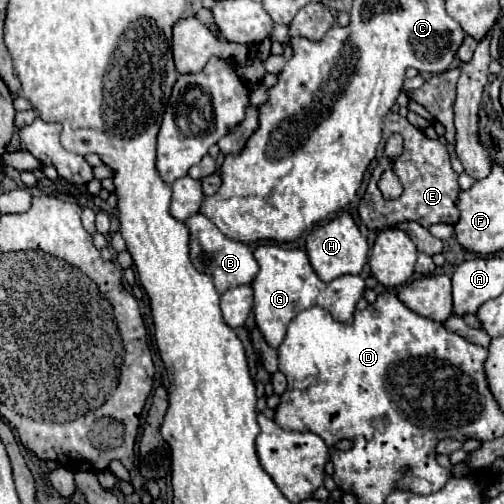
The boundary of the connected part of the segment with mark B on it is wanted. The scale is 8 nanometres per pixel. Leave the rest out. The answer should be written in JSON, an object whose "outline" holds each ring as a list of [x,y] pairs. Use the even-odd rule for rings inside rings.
{"outline":[[[196,213],[192,217],[186,219],[186,225],[190,229],[190,259],[192,265],[214,277],[214,287],[218,293],[224,293],[230,287],[238,287],[238,285],[246,285],[252,283],[256,273],[258,273],[258,263],[252,255],[252,249],[244,243],[236,243],[232,239],[228,239],[226,235],[222,235],[222,231],[202,213]]]}

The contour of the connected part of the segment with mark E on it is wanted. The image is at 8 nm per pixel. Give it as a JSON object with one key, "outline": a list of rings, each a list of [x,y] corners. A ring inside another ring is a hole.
{"outline":[[[388,113],[384,117],[384,135],[382,135],[382,143],[378,147],[376,167],[372,171],[370,183],[376,183],[380,173],[388,167],[392,167],[394,173],[400,177],[404,191],[398,199],[384,201],[384,197],[378,189],[368,189],[362,203],[360,203],[360,219],[362,219],[364,225],[368,225],[370,229],[384,229],[386,225],[398,223],[398,217],[400,217],[400,221],[416,221],[416,223],[420,223],[422,227],[428,229],[434,223],[454,225],[458,221],[456,199],[458,199],[460,187],[458,187],[458,175],[450,167],[448,149],[440,141],[434,141],[434,139],[426,137],[418,127],[410,125],[408,119],[400,117],[398,113]],[[392,133],[400,133],[404,137],[404,151],[390,165],[390,161],[384,157],[384,143]]]}

